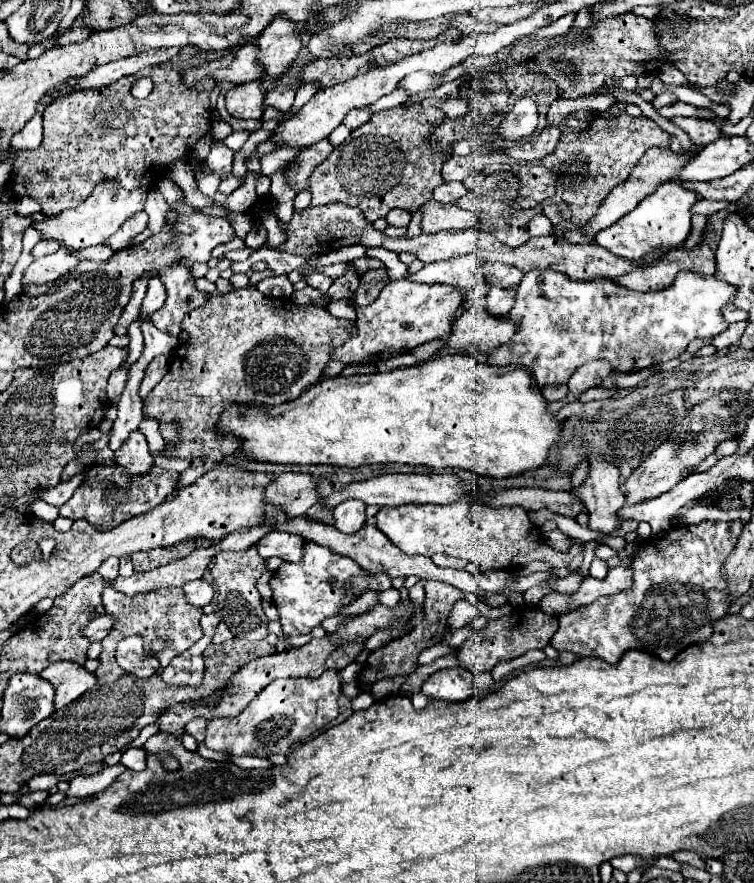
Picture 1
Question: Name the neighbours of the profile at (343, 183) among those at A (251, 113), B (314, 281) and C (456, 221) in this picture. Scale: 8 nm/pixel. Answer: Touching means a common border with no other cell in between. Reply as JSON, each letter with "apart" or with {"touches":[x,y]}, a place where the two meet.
{"A":"apart","B":"apart","C":{"touches":[424,202]}}

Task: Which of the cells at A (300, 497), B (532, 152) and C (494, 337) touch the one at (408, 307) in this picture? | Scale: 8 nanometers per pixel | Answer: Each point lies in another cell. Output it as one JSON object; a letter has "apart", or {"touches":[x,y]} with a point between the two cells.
{"A":"apart","B":"apart","C":{"touches":[452,325]}}

